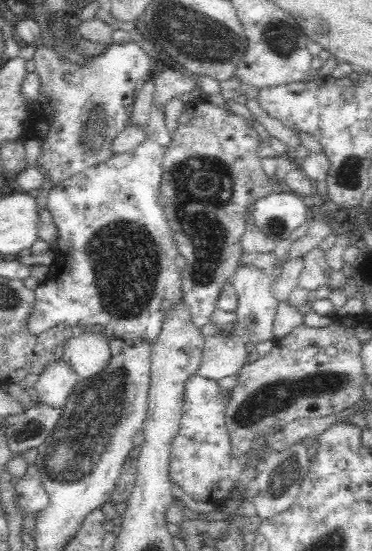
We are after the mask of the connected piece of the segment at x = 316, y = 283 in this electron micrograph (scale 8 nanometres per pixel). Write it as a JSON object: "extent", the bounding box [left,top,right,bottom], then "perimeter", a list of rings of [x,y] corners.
{"extent":[297,246,331,291],"perimeter":[[[316,246],[302,256],[302,271],[297,286],[309,291],[326,286],[329,284],[331,270],[326,262],[325,251]]]}

